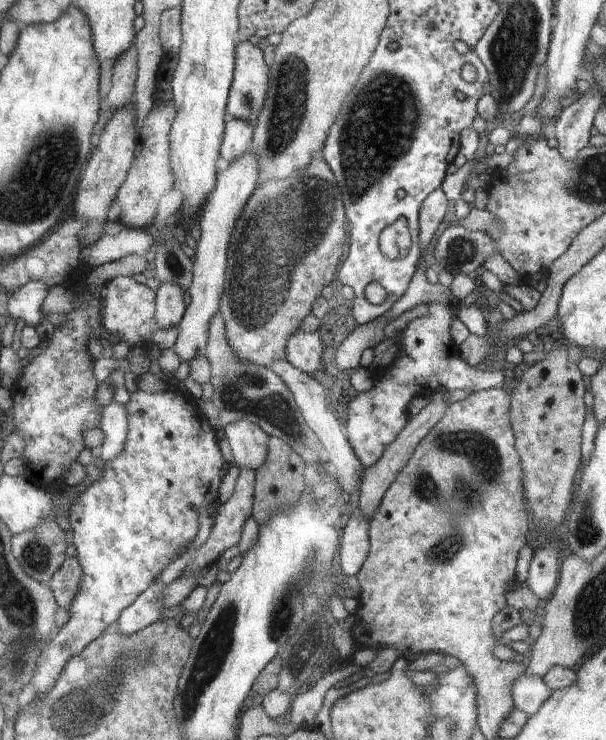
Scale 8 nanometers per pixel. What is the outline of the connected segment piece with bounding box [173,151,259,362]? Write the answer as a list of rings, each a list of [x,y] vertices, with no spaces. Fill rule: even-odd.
[[[246,152],[242,158],[234,160],[230,168],[220,171],[216,176],[216,188],[206,204],[201,208],[199,217],[200,238],[196,242],[196,260],[193,266],[193,278],[190,284],[190,305],[178,326],[178,339],[173,350],[180,362],[190,362],[194,356],[206,356],[208,344],[208,326],[210,320],[219,313],[220,298],[224,292],[224,280],[228,266],[228,244],[232,238],[232,230],[236,226],[238,216],[241,216],[248,198],[259,186],[258,156],[254,152]]]

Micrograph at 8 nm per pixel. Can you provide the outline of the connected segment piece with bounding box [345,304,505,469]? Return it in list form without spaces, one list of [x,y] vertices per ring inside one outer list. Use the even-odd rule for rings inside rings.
[[[430,304],[428,314],[412,320],[400,333],[400,354],[388,373],[374,376],[374,385],[367,392],[354,393],[346,418],[346,434],[364,469],[378,464],[384,448],[392,444],[412,418],[412,404],[420,397],[432,397],[434,392],[456,392],[468,388],[471,392],[502,388],[504,371],[490,372],[472,367],[463,358],[460,344],[450,336],[450,324],[460,316],[457,306]]]

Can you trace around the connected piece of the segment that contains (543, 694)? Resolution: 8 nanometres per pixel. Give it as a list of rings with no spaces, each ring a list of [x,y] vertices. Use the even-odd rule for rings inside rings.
[[[522,674],[512,684],[512,697],[515,698],[515,708],[524,712],[528,717],[536,714],[542,704],[550,698],[552,692],[540,676]]]

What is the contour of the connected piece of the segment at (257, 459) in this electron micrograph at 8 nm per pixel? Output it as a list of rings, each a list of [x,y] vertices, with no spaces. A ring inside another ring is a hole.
[[[236,420],[223,434],[232,452],[233,464],[239,469],[258,470],[268,452],[268,434],[250,420]]]

